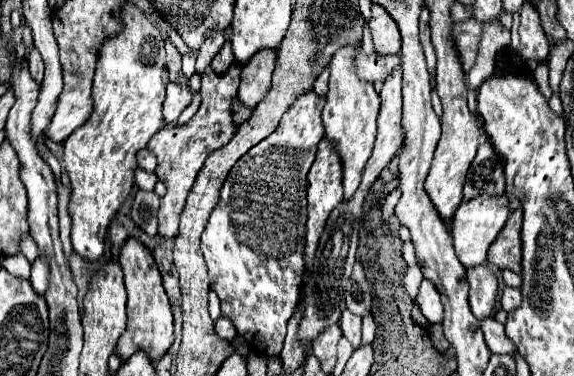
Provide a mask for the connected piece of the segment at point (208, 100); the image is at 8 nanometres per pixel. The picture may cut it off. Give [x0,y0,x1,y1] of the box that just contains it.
[147,63,241,239]

